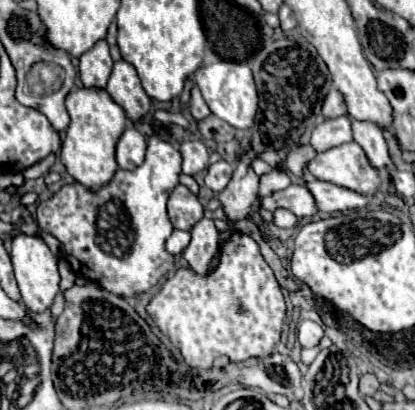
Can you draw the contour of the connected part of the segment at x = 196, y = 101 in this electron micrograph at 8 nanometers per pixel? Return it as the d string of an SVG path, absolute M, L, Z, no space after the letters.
M192 88L192 102L190 102L190 114L194 116L194 120L196 122L200 122L200 120L204 120L208 114L210 114L210 108L206 106L206 102L204 102L204 98L202 98L202 94L200 94L200 90L198 88Z

